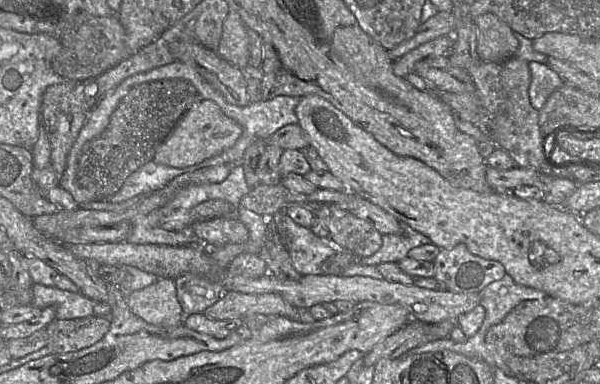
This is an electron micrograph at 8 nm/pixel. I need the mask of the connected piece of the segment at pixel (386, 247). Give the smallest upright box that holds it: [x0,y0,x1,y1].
[357,222,432,266]

